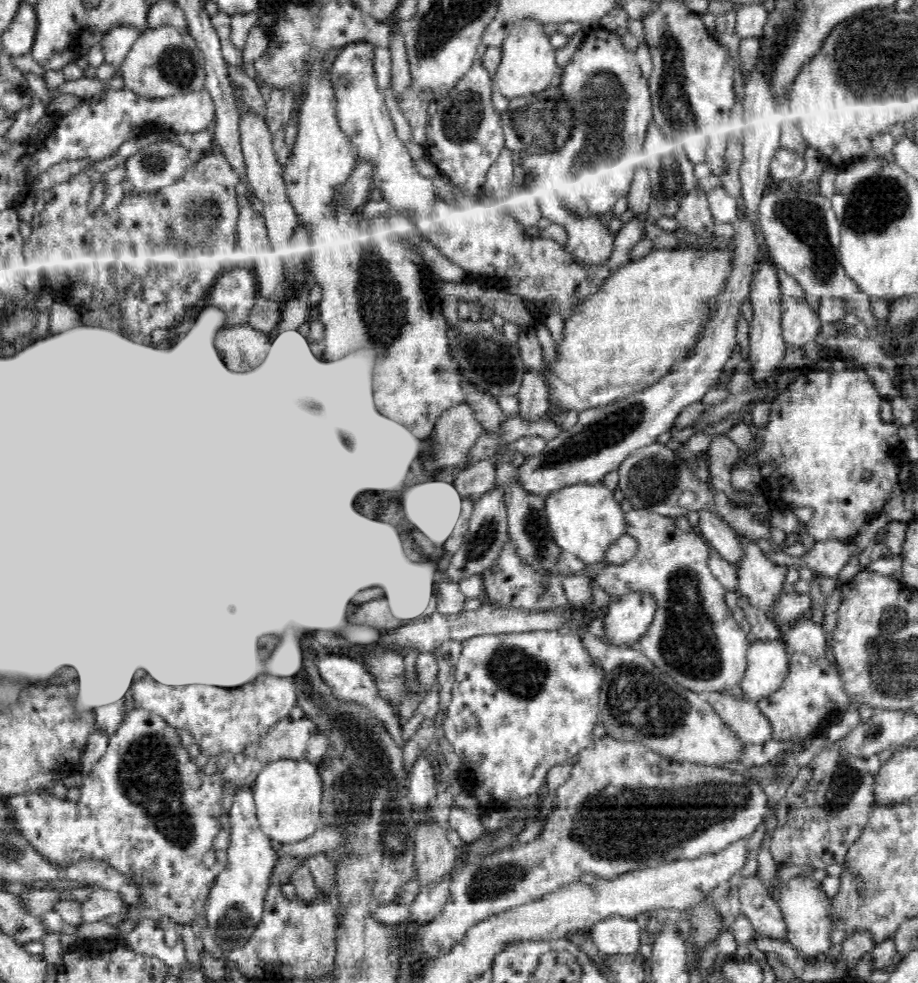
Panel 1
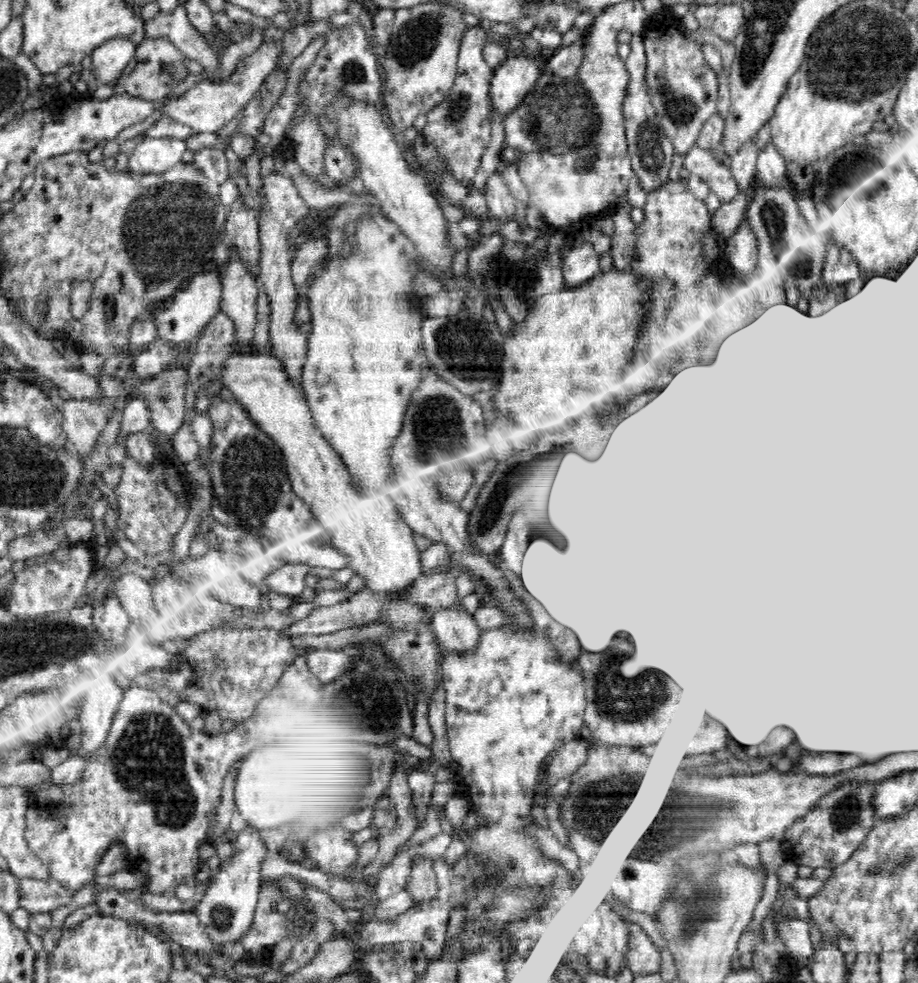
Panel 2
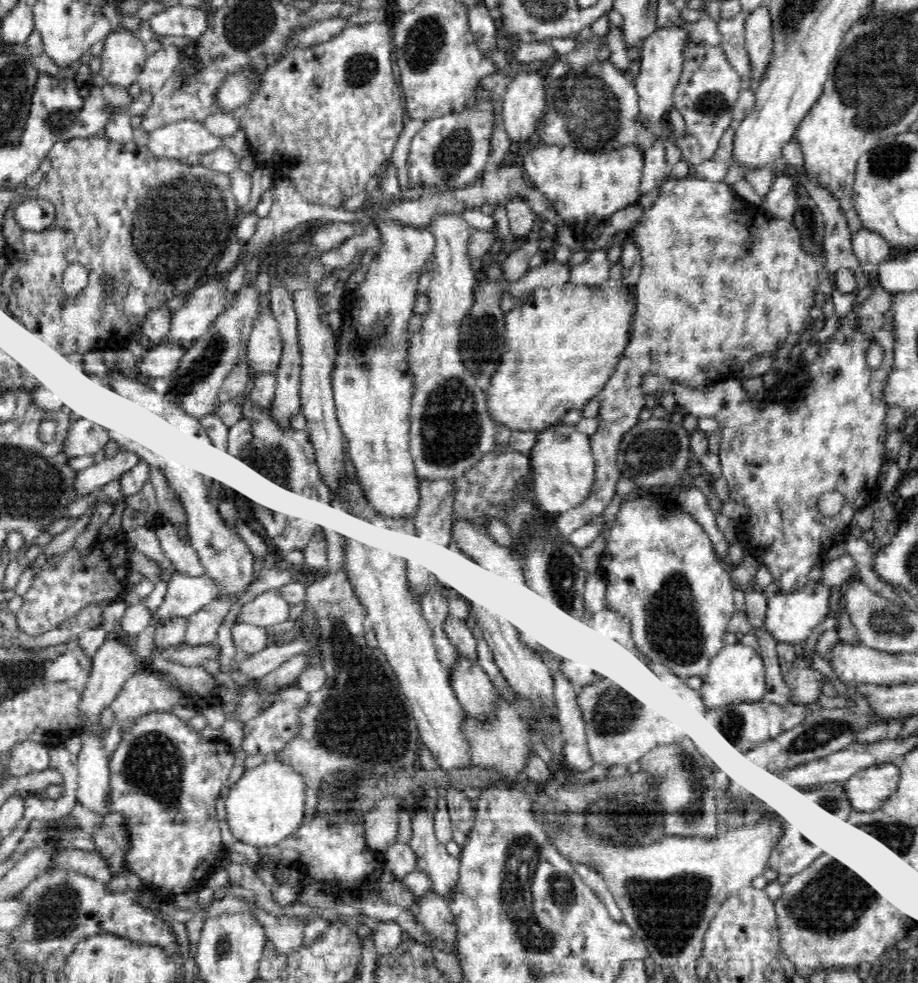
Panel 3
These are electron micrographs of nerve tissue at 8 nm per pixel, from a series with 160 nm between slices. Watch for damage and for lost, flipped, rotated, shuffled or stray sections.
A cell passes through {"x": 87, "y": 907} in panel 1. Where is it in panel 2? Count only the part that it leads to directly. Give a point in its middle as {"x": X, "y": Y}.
{"x": 45, "y": 896}

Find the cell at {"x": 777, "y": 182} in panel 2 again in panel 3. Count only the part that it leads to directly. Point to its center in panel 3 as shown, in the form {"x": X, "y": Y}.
{"x": 781, "y": 465}

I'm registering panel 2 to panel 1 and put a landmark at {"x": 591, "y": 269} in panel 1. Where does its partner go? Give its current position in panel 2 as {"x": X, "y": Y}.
{"x": 576, "y": 272}

